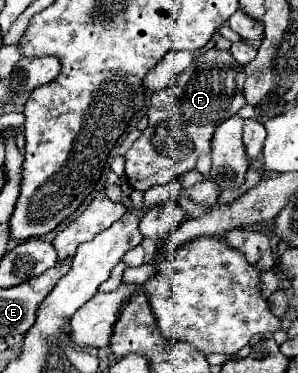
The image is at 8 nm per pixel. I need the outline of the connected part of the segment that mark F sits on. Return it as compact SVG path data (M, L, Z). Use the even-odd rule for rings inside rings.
M209 49L193 59L193 63L175 75L175 81L159 91L153 93L151 105L149 105L149 127L141 133L141 137L131 145L131 149L125 153L125 175L133 189L147 191L153 185L167 183L173 177L179 177L187 171L191 171L197 163L197 157L211 151L211 137L215 129L229 117L233 117L243 105L243 83L245 83L245 71L243 67L233 59L233 55L225 49Z

